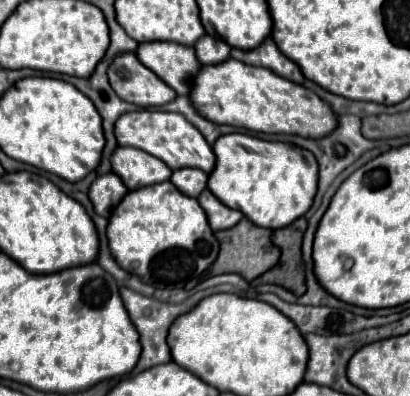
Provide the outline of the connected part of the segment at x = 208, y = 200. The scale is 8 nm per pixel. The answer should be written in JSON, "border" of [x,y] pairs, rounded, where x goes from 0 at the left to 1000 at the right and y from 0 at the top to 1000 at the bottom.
{"border":[[[493,480],[493,495],[483,495],[488,520],[498,525],[502,545],[507,545],[507,566],[517,566],[517,581],[551,581],[566,576],[571,566],[580,566],[580,556],[590,551],[590,535],[571,535],[566,525],[551,525],[522,490],[512,490],[507,480]]]}

